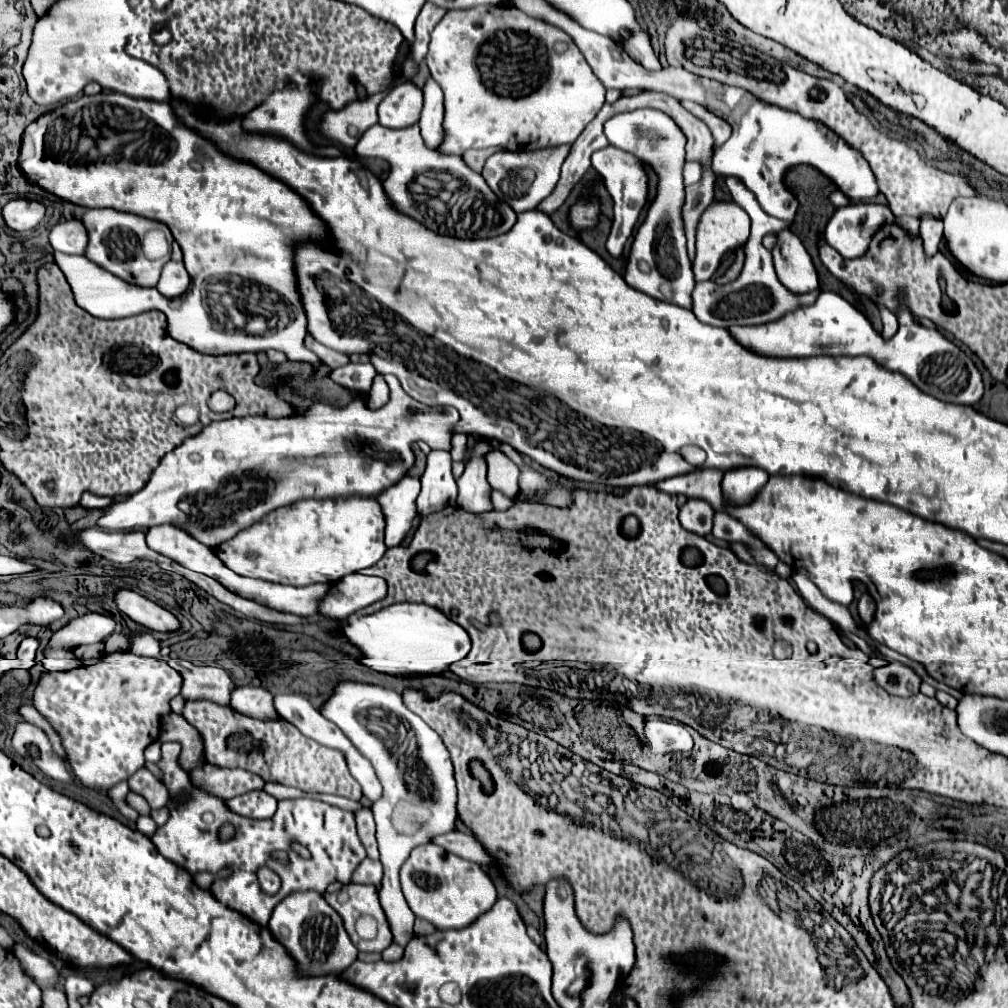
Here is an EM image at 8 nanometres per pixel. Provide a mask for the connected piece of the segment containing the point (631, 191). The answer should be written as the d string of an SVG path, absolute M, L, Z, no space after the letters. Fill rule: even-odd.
M612 145L600 149L592 155L592 167L604 177L606 189L614 199L614 221L612 221L610 237L606 241L606 249L614 259L620 259L624 245L626 245L628 237L632 235L632 229L634 229L634 225L640 217L640 211L644 209L646 199L648 199L648 175L644 171L644 163L636 155L616 149Z

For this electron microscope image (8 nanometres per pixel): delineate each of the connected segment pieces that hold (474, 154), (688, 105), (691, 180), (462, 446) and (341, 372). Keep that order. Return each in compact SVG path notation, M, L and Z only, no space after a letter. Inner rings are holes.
M490 147L490 149L468 149L462 157L464 157L464 161L468 163L468 167L472 167L474 171L482 171L482 167L484 167L484 163L486 163L486 159L492 155L492 153L496 153L496 147Z
M682 101L682 107L688 109L694 117L698 117L700 121L704 121L708 125L708 129L712 131L712 137L714 137L714 143L724 143L728 141L732 129L728 123L724 123L720 117L712 115L710 111L706 111L704 107L700 107L698 103L692 103L692 101Z
M688 163L684 167L684 187L698 183L702 177L702 169L700 169L700 163Z
M454 435L452 437L450 453L452 453L452 461L462 461L464 459L464 453L466 453L466 435Z
M348 363L332 371L334 383L348 389L358 389L358 391L370 391L374 377L376 377L376 371L370 363Z

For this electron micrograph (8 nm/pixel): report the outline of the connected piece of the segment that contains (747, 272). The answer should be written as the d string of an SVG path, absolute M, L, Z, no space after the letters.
M726 177L726 185L732 193L732 199L750 215L752 219L752 233L748 243L744 245L744 269L736 281L730 285L716 285L714 281L708 283L696 283L692 293L692 313L706 325L728 329L732 325L762 325L780 319L784 313L796 309L798 305L812 305L816 301L816 293L806 295L792 295L782 283L778 283L774 265L772 265L772 253L762 245L762 237L768 233L780 233L782 229L788 229L786 223L780 223L780 219L766 215L760 205L756 203L756 197L740 183L736 177Z

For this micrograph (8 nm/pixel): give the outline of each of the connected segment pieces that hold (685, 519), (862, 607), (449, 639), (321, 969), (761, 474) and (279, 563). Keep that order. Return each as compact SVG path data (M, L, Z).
M688 499L684 507L680 509L680 523L684 529L698 533L698 535L708 535L712 531L712 519L716 511L714 507L704 501L704 499Z
M862 597L860 599L860 603L858 603L858 613L860 613L860 619L864 621L864 623L870 623L872 621L872 615L874 615L874 601L870 599L870 597Z
M396 603L384 607L378 613L346 625L344 635L360 649L362 661L370 669L394 677L416 677L444 671L446 665L464 659L470 651L468 633L438 609L422 603Z
M314 891L288 895L284 901L280 901L270 917L270 933L296 961L298 975L336 975L348 969L358 955L358 949L352 945L342 927L342 919L336 915L336 911L332 911L332 907L328 907L324 897Z
M740 467L726 471L722 479L722 495L728 499L728 503L746 505L760 493L768 477L770 475L758 467Z
M300 499L278 507L260 523L238 531L232 539L218 545L216 555L238 575L290 585L308 587L314 583L338 583L346 575L358 573L386 551L384 515L376 499Z

